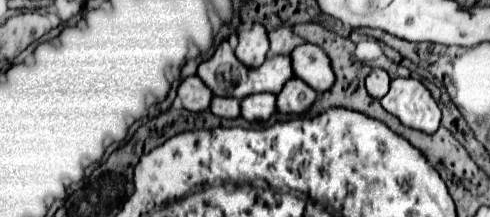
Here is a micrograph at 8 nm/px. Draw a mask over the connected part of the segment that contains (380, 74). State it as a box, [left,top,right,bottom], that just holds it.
[366,68,390,100]

